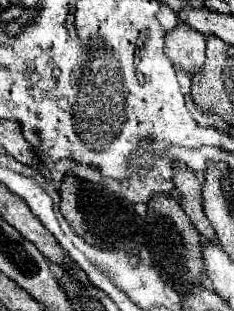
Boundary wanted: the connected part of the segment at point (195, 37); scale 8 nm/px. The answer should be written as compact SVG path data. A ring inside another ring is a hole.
M177 24L165 34L165 54L183 70L195 74L205 62L205 38L189 24Z

